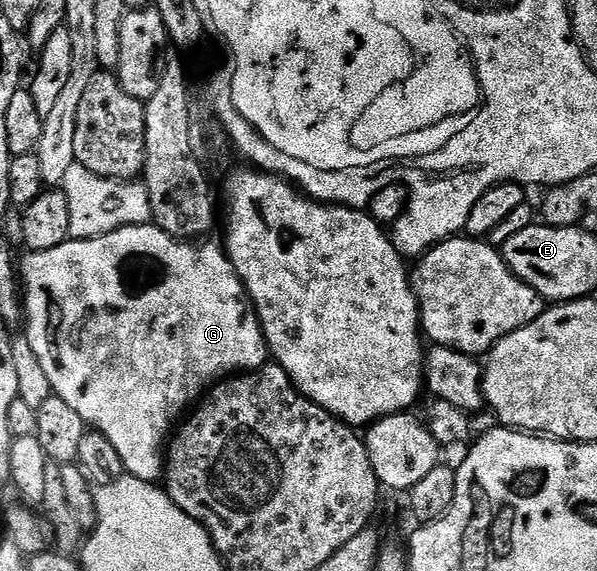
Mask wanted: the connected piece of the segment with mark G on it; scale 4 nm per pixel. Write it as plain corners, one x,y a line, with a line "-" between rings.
154,224
123,226
96,238
68,240
57,248
28,253
28,258
24,262
22,259
21,262
21,282
25,287
25,336
33,352
37,352
37,360
41,360
45,376
49,376
54,397
65,400
69,408
74,408
77,416
81,416
81,420
86,422
92,431
98,431
107,437
123,461
124,471
137,480
158,483
164,477
165,447
177,423
188,413
189,407
198,403
212,386
224,376
238,376
244,372
260,370
269,362
267,342
263,338
263,329
259,317
255,315
251,297
247,294
243,281
237,276
226,249
220,243
218,246
211,241
196,245
199,247
194,250
190,241
169,236

